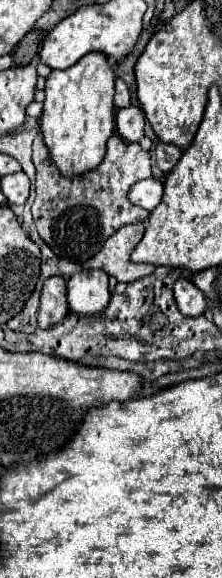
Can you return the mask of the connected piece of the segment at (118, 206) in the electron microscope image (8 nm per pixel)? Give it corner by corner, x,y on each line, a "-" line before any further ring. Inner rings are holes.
40,134
34,140
32,162
36,166
36,198
32,204
34,224
40,238
52,248
58,258
70,260
74,264
84,264
94,254
98,254
102,244
114,232
118,232
118,228
126,224
146,222
150,216
148,210
142,210
128,200
130,188
138,180
152,176
150,154
138,144
122,140
118,134
108,140
108,150
102,164
82,178
62,178
62,174
50,162

